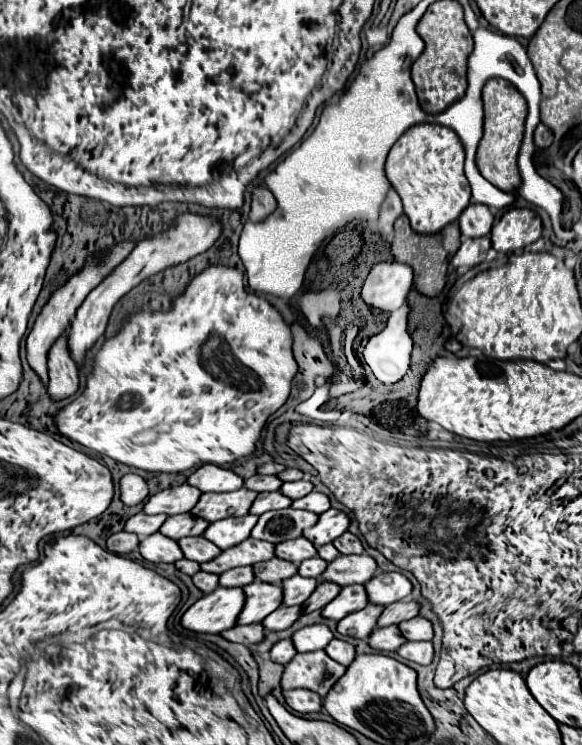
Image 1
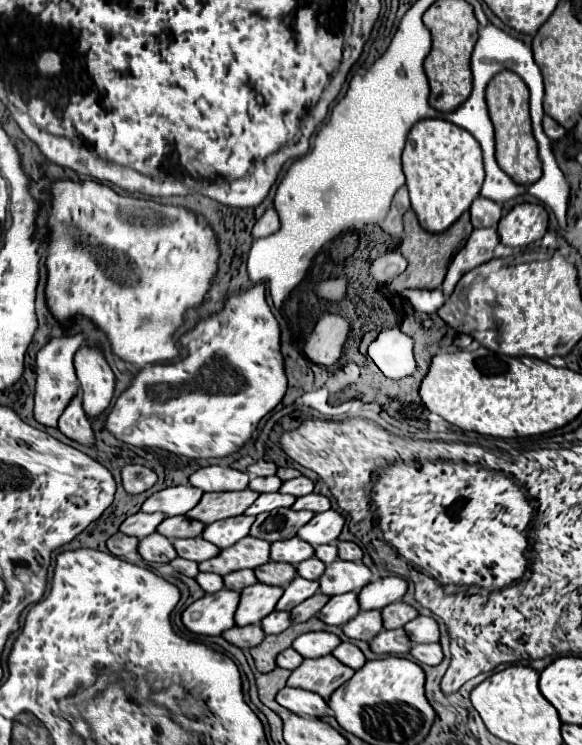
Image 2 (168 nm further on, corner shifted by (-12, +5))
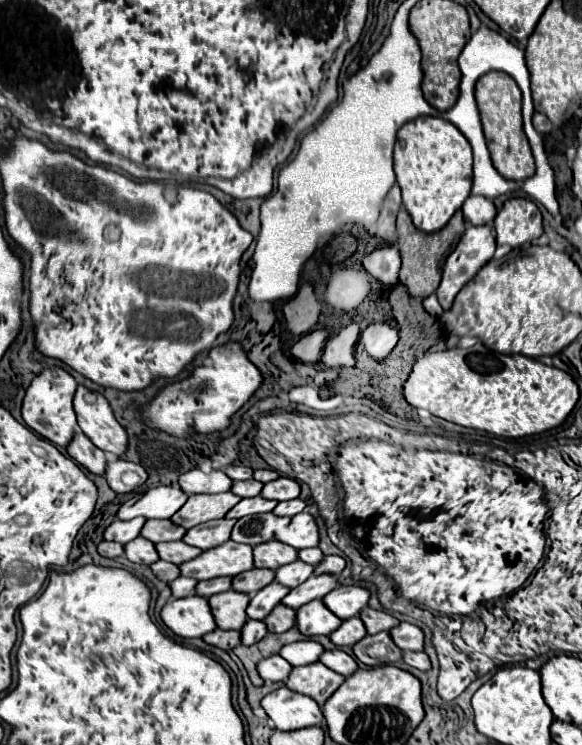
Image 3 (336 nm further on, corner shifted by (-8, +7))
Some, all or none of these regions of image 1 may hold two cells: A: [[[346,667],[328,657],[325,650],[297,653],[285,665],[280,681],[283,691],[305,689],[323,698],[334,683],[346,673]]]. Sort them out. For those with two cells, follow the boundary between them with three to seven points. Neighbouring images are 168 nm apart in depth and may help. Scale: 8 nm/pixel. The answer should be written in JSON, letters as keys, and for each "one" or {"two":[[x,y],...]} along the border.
{"A":"one"}

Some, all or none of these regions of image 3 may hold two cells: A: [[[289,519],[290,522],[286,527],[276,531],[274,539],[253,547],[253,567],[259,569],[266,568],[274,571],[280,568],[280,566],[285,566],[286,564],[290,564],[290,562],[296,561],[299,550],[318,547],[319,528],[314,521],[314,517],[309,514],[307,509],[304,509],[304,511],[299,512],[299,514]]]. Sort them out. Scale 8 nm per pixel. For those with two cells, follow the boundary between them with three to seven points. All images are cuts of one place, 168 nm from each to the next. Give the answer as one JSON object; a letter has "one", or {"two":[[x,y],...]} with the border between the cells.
{"A":{"two":[[274,539],[291,545],[297,551]]}}

